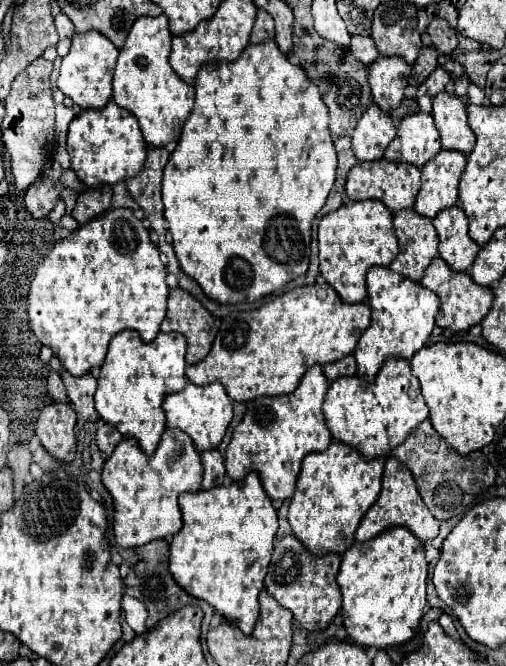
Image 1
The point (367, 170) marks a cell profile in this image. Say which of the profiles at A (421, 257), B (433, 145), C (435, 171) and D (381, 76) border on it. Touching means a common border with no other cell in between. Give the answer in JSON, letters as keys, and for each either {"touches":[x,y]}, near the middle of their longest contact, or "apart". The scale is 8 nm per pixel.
{"A":{"touches":[402,209]},"B":{"touches":[402,162]},"C":{"touches":[419,188]},"D":"apart"}

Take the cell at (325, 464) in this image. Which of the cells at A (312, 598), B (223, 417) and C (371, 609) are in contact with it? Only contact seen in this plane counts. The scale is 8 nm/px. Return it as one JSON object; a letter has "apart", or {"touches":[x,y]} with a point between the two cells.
{"A":{"touches":[310,551]},"B":"apart","C":{"touches":[347,548]}}

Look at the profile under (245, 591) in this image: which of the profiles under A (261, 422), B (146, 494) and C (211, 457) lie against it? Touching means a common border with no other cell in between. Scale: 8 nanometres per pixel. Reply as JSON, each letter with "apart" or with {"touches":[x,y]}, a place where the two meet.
{"A":{"touches":[259,481]},"B":{"touches":[180,509]},"C":{"touches":[214,487]}}

